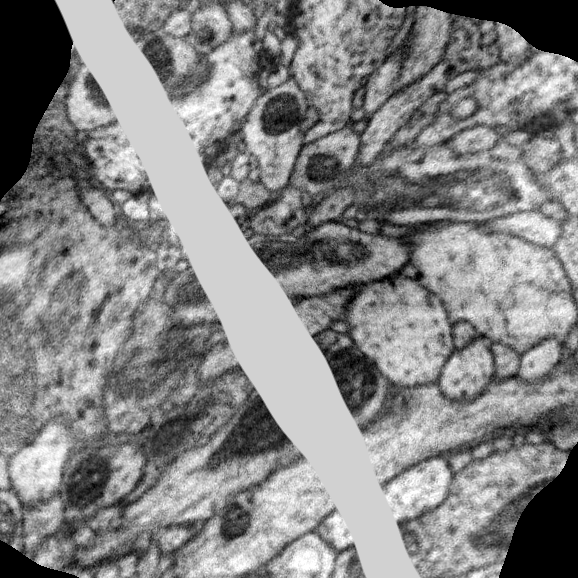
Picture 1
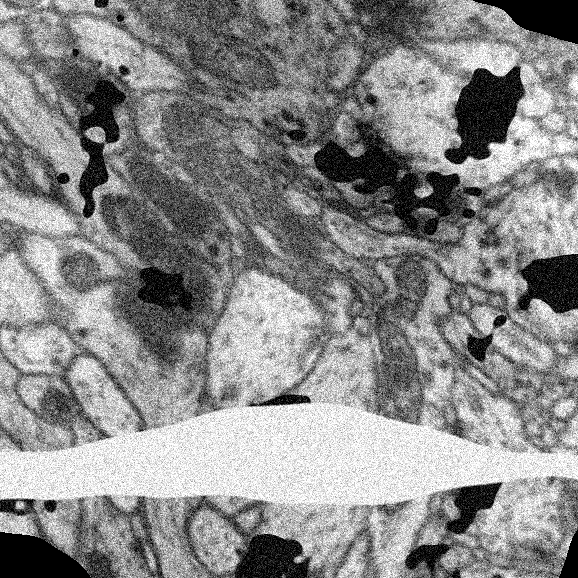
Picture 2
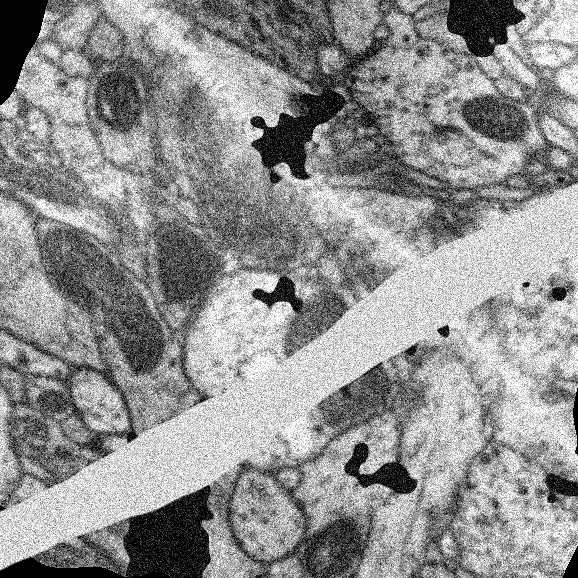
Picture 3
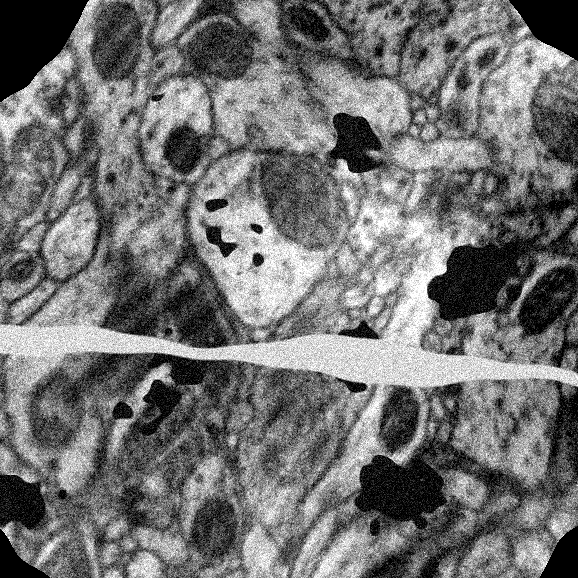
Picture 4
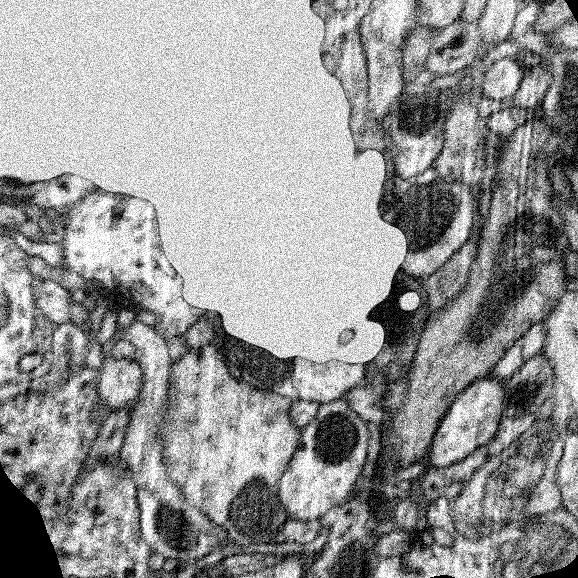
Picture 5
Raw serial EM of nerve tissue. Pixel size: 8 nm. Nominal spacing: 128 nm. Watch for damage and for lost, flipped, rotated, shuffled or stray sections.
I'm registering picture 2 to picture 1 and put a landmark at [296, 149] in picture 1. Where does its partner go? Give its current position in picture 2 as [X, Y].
[423, 244]

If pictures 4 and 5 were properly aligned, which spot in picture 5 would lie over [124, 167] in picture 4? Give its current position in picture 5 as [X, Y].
[397, 459]

